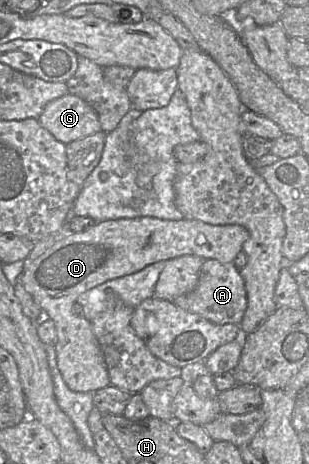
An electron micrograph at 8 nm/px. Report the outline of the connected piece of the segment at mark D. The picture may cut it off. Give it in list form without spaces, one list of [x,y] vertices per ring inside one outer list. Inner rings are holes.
[[[154,217],[106,220],[85,231],[62,235],[23,270],[19,280],[55,324],[57,365],[68,388],[74,392],[95,392],[111,384],[91,322],[73,311],[80,294],[155,262],[184,255],[234,263],[249,236],[248,230],[237,224],[211,225],[186,218],[175,221]]]

